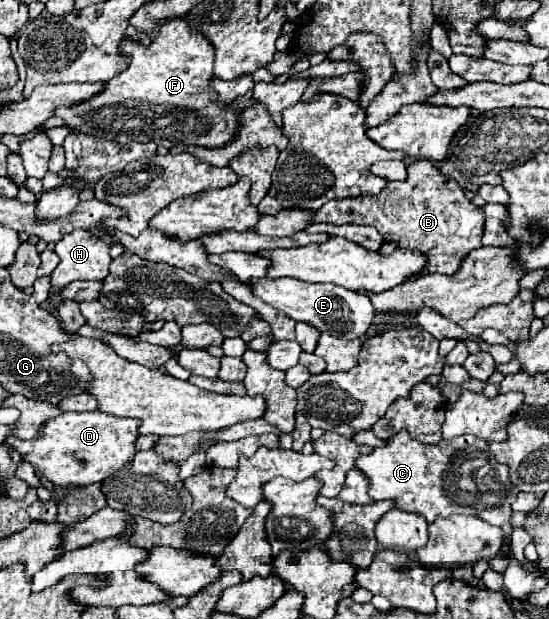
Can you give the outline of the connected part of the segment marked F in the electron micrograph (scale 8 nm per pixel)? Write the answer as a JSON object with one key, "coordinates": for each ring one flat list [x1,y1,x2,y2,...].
{"coordinates":[[185,20,163,22,149,46,123,38,119,54,129,56,125,70,103,84,103,90,71,106,59,106,53,116,61,118,71,134,99,136,119,146,131,140,155,142,157,146,173,148,177,144,197,144,219,148,237,132,237,110,223,106,209,86,213,78,213,48]]}

